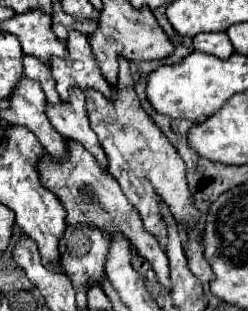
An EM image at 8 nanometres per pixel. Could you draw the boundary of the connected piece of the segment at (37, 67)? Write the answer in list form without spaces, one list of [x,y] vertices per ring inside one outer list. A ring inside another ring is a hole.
[[[25,56],[23,58],[23,64],[25,64],[25,76],[27,78],[31,78],[31,80],[37,80],[37,82],[41,82],[43,86],[45,86],[45,92],[47,92],[47,102],[49,104],[59,104],[61,102],[61,98],[59,96],[51,96],[51,94],[55,94],[55,88],[53,88],[53,84],[55,84],[55,80],[53,80],[53,76],[51,76],[51,70],[49,70],[49,66],[47,64],[43,64],[41,60],[37,60],[37,58],[31,58],[31,56]]]

